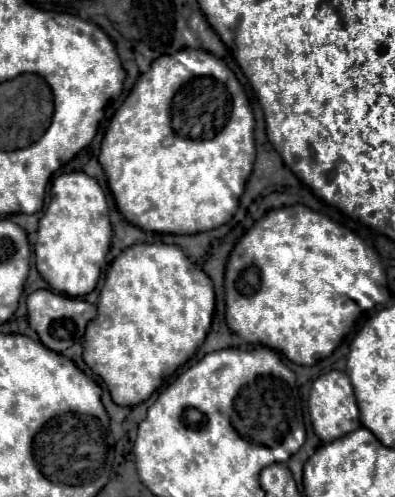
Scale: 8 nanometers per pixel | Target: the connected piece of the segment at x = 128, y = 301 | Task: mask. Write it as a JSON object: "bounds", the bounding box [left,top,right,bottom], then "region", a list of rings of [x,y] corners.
{"bounds":[83,243,215,407],"region":[[[137,243],[127,247],[109,267],[97,303],[97,317],[87,325],[83,361],[97,373],[117,405],[133,407],[147,401],[189,357],[195,355],[211,327],[215,291],[209,275],[195,267],[177,245]]]}

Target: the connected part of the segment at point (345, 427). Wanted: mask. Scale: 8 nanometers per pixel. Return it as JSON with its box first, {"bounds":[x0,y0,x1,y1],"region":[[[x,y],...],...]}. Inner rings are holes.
{"bounds":[309,371,361,443],"region":[[[329,371],[313,381],[311,395],[309,395],[309,415],[311,415],[315,433],[323,443],[331,443],[361,427],[351,379],[343,371]]]}

